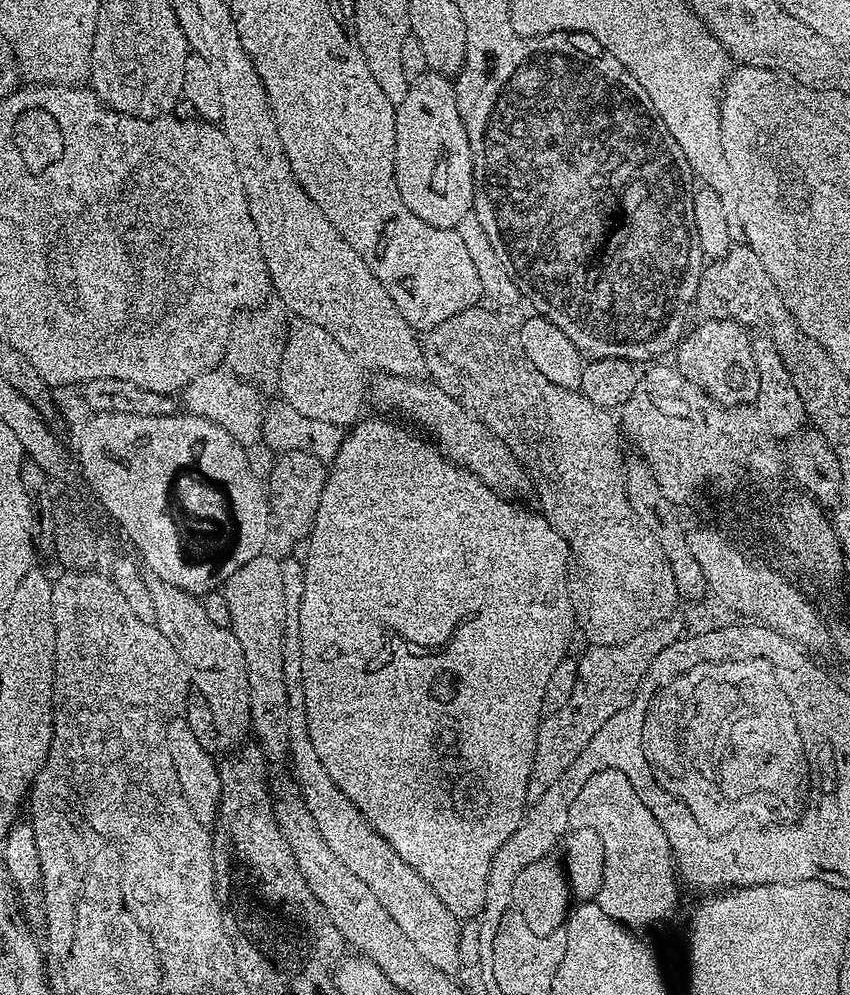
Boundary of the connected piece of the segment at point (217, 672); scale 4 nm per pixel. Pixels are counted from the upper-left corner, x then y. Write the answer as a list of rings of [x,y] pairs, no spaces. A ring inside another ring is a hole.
[[[155,578],[148,580],[150,602],[154,602],[154,623],[158,631],[166,634],[166,642],[178,650],[188,671],[191,687],[210,702],[214,714],[217,737],[231,746],[241,743],[249,735],[250,686],[246,682],[246,658],[242,658],[242,646],[231,628],[214,626],[206,615],[203,603],[193,593],[178,590],[170,582]]]

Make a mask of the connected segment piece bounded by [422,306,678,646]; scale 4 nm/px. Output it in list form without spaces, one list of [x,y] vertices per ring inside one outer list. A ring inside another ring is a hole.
[[[484,307],[467,308],[458,314],[454,314],[454,318],[446,318],[446,322],[427,329],[425,336],[428,337],[423,337],[422,340],[424,366],[427,375],[430,377],[431,383],[437,384],[442,390],[446,390],[446,394],[450,394],[450,398],[454,398],[475,419],[481,420],[509,448],[514,454],[514,458],[527,470],[529,477],[534,481],[535,495],[540,495],[539,511],[550,522],[550,526],[554,526],[554,530],[558,530],[558,534],[562,534],[562,538],[568,544],[571,563],[574,565],[575,571],[576,568],[580,571],[580,576],[573,575],[570,580],[572,614],[579,635],[581,632],[588,639],[587,643],[589,645],[614,646],[615,644],[630,642],[630,638],[642,634],[642,630],[650,630],[650,626],[654,626],[660,620],[665,620],[668,616],[673,615],[677,611],[678,597],[674,586],[674,574],[670,574],[670,562],[666,562],[666,554],[662,554],[662,546],[658,546],[658,538],[654,538],[654,534],[650,534],[650,530],[646,530],[646,526],[642,526],[642,522],[636,517],[630,502],[626,498],[626,490],[624,489],[626,455],[624,456],[623,450],[620,449],[621,429],[609,409],[600,408],[590,402],[590,399],[584,397],[580,391],[563,389],[562,386],[556,386],[554,382],[550,382],[546,377],[543,377],[531,364],[530,358],[523,352],[517,337],[504,328],[491,307],[488,307],[489,309]]]

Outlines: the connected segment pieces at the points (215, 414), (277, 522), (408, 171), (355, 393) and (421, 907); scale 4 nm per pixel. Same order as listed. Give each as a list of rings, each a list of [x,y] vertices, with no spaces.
[[[219,368],[203,372],[194,378],[180,393],[180,400],[191,415],[204,417],[222,426],[239,444],[251,448],[261,441],[266,411],[266,403],[264,404],[259,392],[261,391],[247,380]]]
[[[292,450],[290,453],[277,455],[272,469],[266,476],[266,491],[270,520],[284,536],[292,540],[303,541],[311,536],[314,518],[318,510],[318,502],[322,498],[322,490],[326,486],[328,468],[314,454],[303,453],[302,450]]]
[[[428,70],[411,81],[400,104],[396,105],[396,185],[402,194],[402,202],[406,202],[406,206],[410,206],[410,210],[422,218],[422,222],[430,222],[430,226],[459,229],[462,218],[473,211],[474,182],[470,142],[458,114],[456,85],[440,72]]]
[[[299,318],[287,325],[284,353],[280,363],[278,389],[287,404],[309,418],[341,426],[351,426],[361,419],[360,407],[366,404],[366,384],[360,381],[360,365],[314,322]]]
[[[292,654],[285,659],[284,673],[288,679],[288,760],[292,764],[291,775],[296,787],[300,789],[300,798],[306,802],[310,814],[314,814],[314,822],[318,822],[322,838],[326,838],[330,850],[334,850],[334,854],[342,858],[344,865],[350,866],[350,870],[354,870],[360,875],[362,882],[366,882],[366,886],[374,890],[378,902],[386,906],[390,918],[394,918],[394,922],[402,926],[402,934],[406,934],[406,938],[414,942],[418,954],[422,954],[422,958],[426,958],[430,966],[438,966],[438,970],[449,974],[459,973],[458,970],[461,971],[462,968],[458,950],[461,921],[450,914],[450,910],[442,906],[438,894],[434,894],[434,890],[430,890],[430,886],[426,886],[426,882],[422,882],[422,878],[418,878],[418,874],[414,874],[414,870],[410,870],[410,866],[406,866],[406,862],[398,858],[390,842],[386,842],[386,838],[379,836],[368,825],[368,819],[354,806],[354,802],[350,802],[350,798],[346,798],[346,794],[342,794],[342,790],[334,786],[334,778],[326,774],[318,754],[314,754],[314,742],[310,742],[304,713],[304,687],[300,681],[302,662],[299,655]]]

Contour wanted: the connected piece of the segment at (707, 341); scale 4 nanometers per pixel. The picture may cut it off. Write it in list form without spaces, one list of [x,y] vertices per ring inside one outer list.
[[[701,319],[699,323],[692,333],[689,331],[677,343],[674,349],[675,367],[719,404],[751,405],[758,394],[758,370],[754,366],[749,329],[734,320]]]

